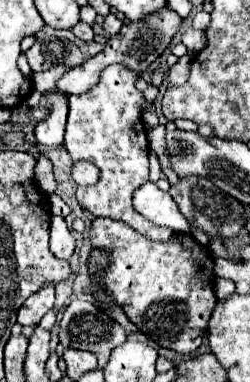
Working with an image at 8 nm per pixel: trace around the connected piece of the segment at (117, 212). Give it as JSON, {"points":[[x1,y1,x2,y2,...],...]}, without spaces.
{"points":[[111,64,101,72,101,80,89,92,79,96,69,96,69,118,65,132,65,148,71,154,73,162,87,160,101,170,99,182,91,186,77,186,77,202,83,210,97,218,121,220,135,228,137,232,153,240,169,240,173,230,161,228,141,214,135,212,131,200,133,192,143,186,149,178,149,142,147,130,143,126,143,106,147,104,143,92,135,88,139,74,133,74,129,66]]}

